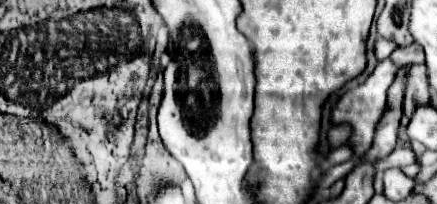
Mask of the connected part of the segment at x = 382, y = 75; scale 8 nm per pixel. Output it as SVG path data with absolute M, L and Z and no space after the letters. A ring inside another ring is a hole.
M388 57L388 59L382 59L382 61L376 65L374 73L368 77L368 81L366 81L364 85L356 87L356 89L344 93L344 95L338 99L338 103L334 105L334 109L332 109L332 123L344 123L344 121L346 121L346 123L352 125L354 133L352 133L352 137L348 139L348 143L354 147L356 155L366 153L366 151L370 149L370 145L372 145L374 127L376 127L376 123L378 123L378 117L382 117L382 113L384 113L384 109L386 109L386 103L384 103L384 101L386 101L386 91L388 91L388 87L390 87L392 81L394 81L394 73L396 73L396 65L392 63L392 59L390 59L390 57Z

